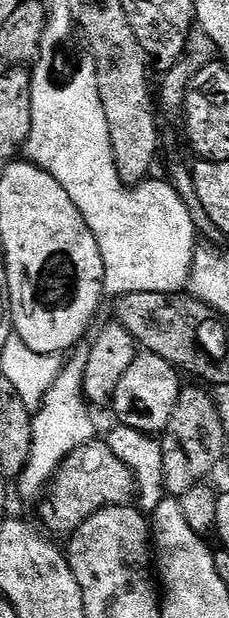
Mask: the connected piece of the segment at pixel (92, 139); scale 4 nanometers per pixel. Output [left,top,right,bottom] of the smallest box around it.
[23,57,199,299]

